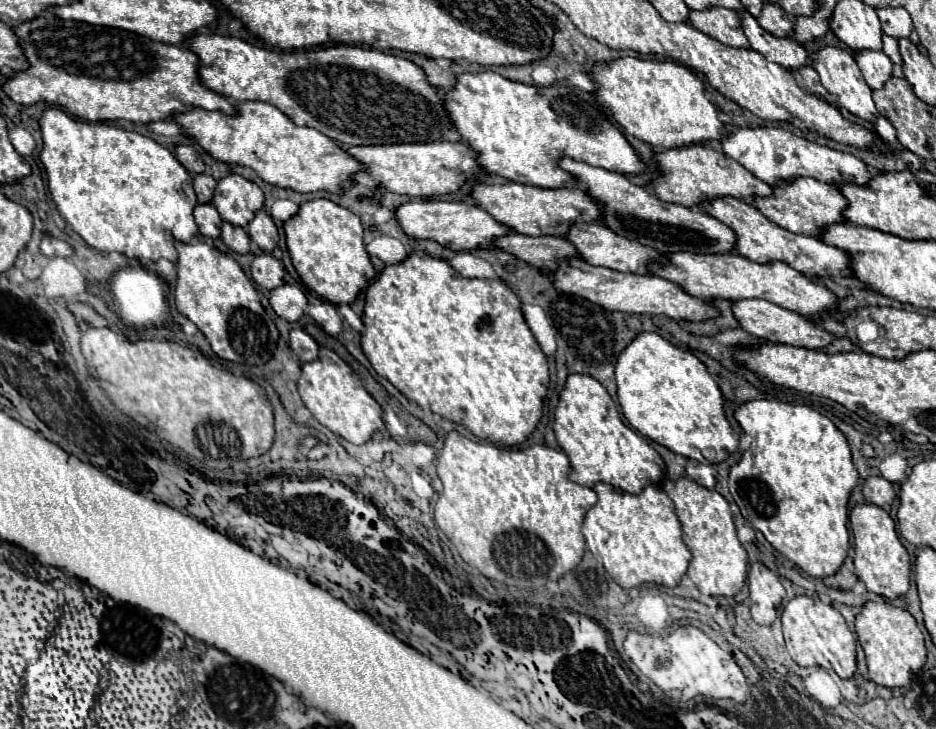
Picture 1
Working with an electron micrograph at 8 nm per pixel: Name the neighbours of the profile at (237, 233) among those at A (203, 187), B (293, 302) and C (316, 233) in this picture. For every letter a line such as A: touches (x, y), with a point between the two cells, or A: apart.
A: apart
B: apart
C: apart

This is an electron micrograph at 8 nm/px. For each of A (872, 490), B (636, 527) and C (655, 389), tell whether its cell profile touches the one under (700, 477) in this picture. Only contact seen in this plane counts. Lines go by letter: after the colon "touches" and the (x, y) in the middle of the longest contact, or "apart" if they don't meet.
A: apart
B: apart
C: touches (701, 461)

